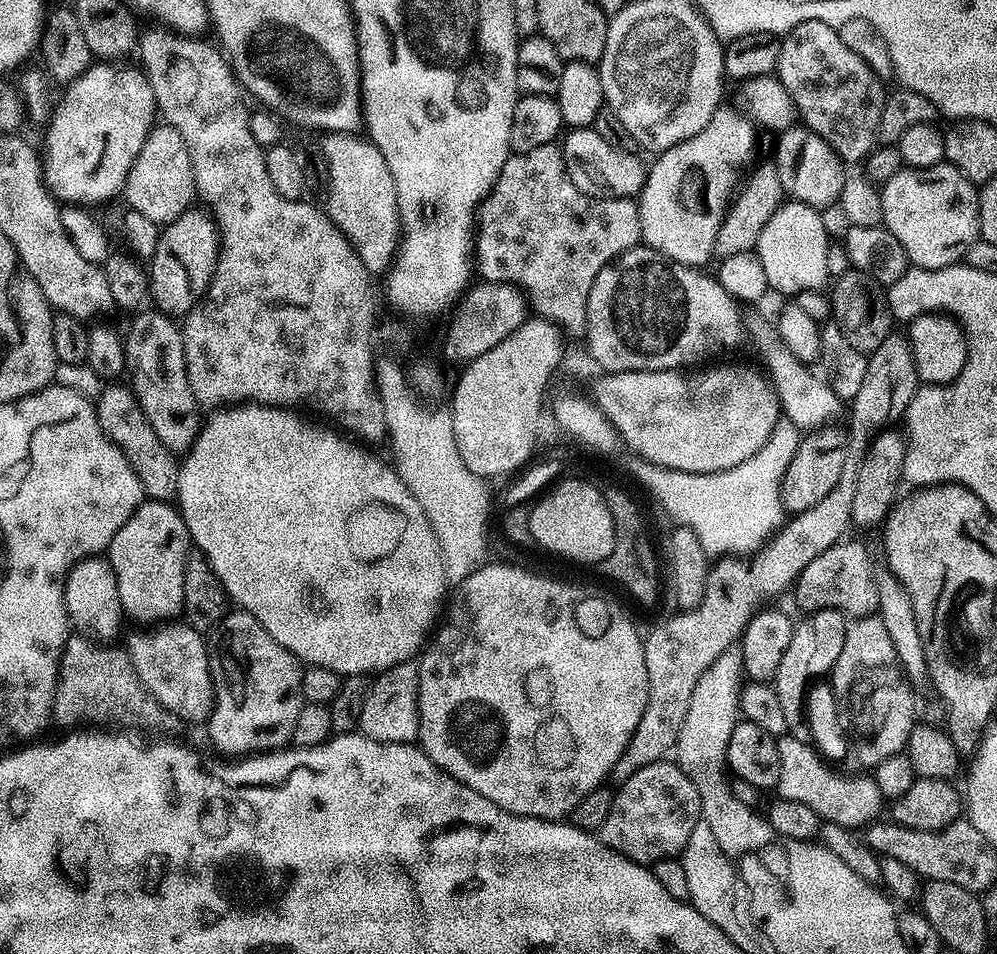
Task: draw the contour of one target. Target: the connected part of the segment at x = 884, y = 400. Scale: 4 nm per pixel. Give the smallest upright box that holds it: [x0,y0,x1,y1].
[844,332,920,457]

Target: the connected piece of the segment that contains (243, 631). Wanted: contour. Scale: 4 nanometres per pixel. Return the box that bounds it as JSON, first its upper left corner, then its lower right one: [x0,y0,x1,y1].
[206,610,306,758]

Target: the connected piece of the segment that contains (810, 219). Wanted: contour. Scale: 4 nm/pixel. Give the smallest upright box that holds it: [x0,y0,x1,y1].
[754,199,830,298]

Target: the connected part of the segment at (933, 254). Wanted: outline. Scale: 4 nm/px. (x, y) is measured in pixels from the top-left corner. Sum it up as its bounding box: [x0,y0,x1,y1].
[880,162,980,268]

